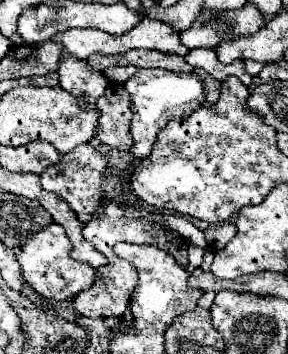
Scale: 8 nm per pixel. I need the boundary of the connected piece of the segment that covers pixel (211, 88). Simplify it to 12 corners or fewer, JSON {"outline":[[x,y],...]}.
{"outline":[[196,69],[204,83],[206,101],[204,105],[214,105],[220,97],[220,81]]}

